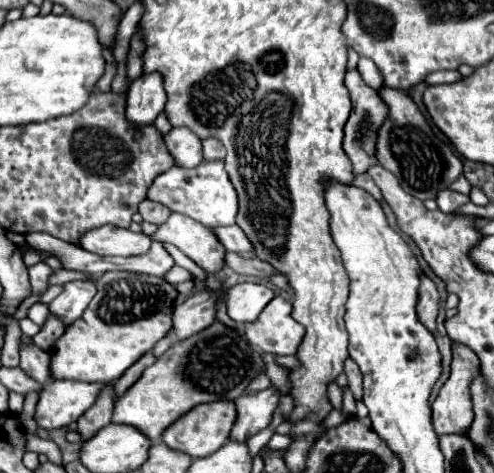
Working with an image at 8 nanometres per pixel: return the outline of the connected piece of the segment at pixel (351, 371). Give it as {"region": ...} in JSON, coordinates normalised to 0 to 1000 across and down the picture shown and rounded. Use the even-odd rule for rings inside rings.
{"region":[[[709,755],[696,763],[696,789],[704,797],[704,814],[709,814],[713,831],[717,831],[717,844],[729,844],[733,839],[733,789],[729,789],[725,772]]]}

